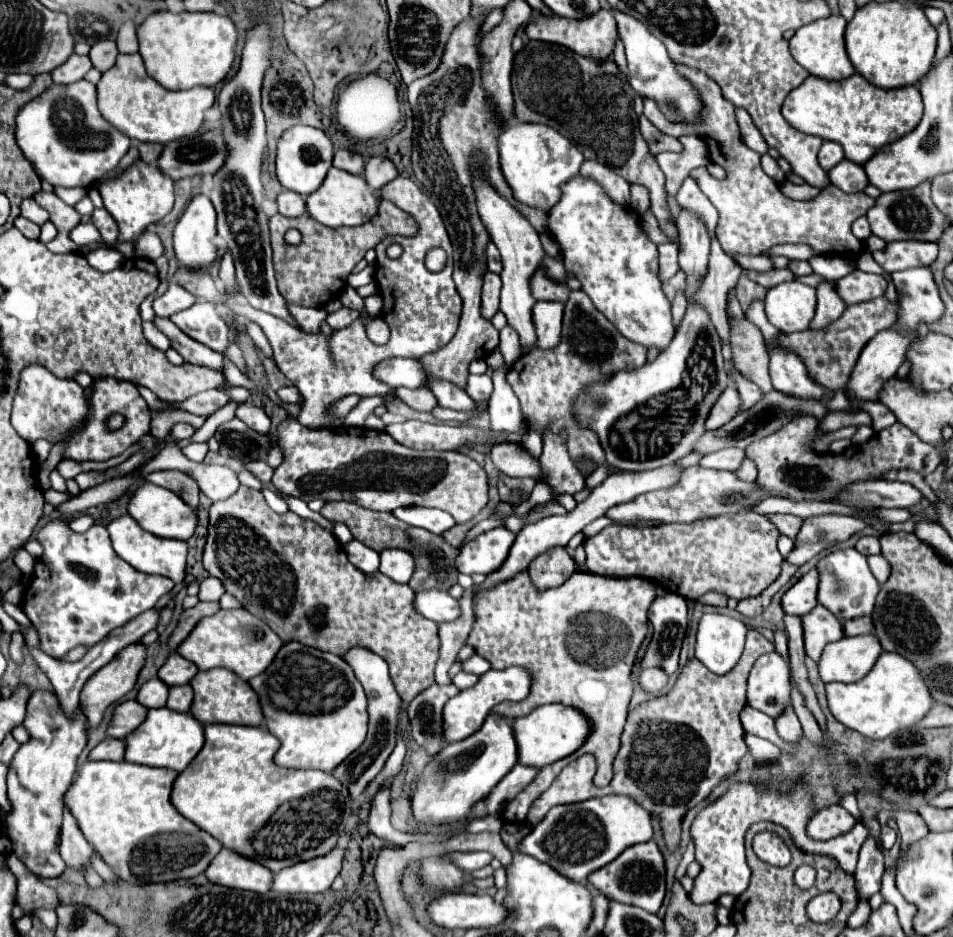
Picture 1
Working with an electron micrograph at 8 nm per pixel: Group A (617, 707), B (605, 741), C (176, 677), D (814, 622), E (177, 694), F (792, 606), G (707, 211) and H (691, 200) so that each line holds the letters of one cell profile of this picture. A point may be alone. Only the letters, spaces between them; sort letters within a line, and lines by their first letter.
A B
C
D
E
F
G H

